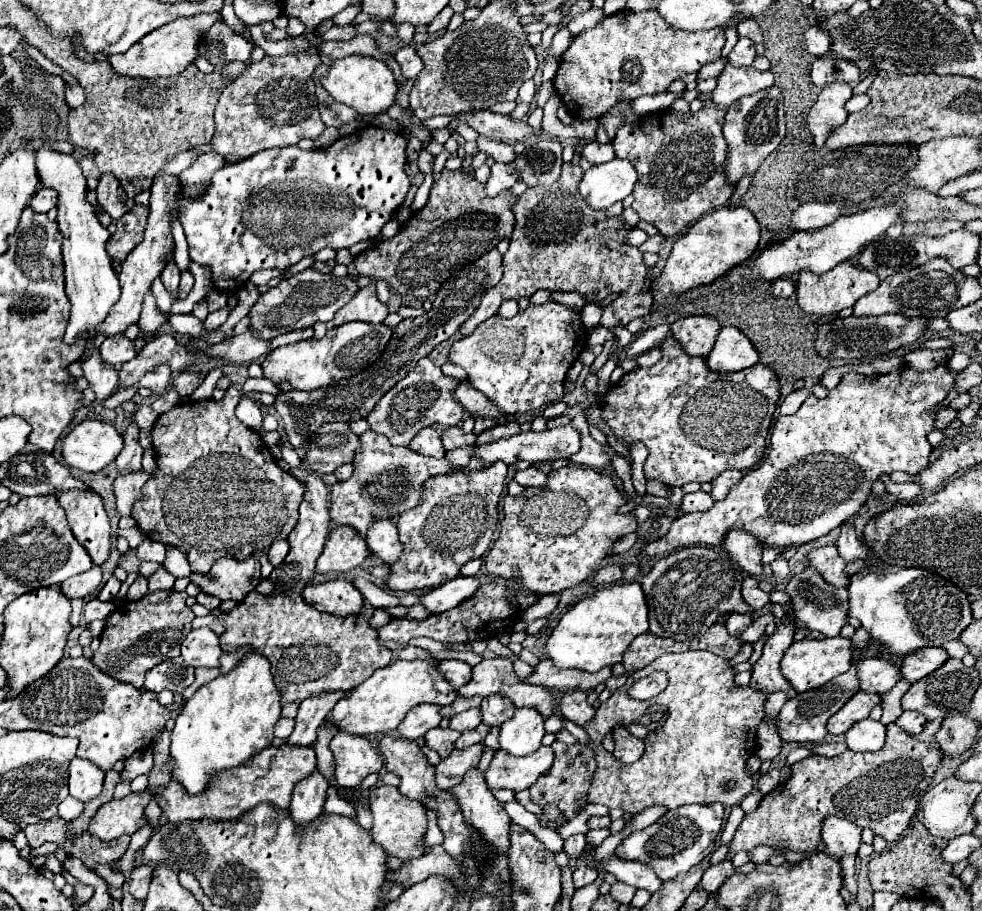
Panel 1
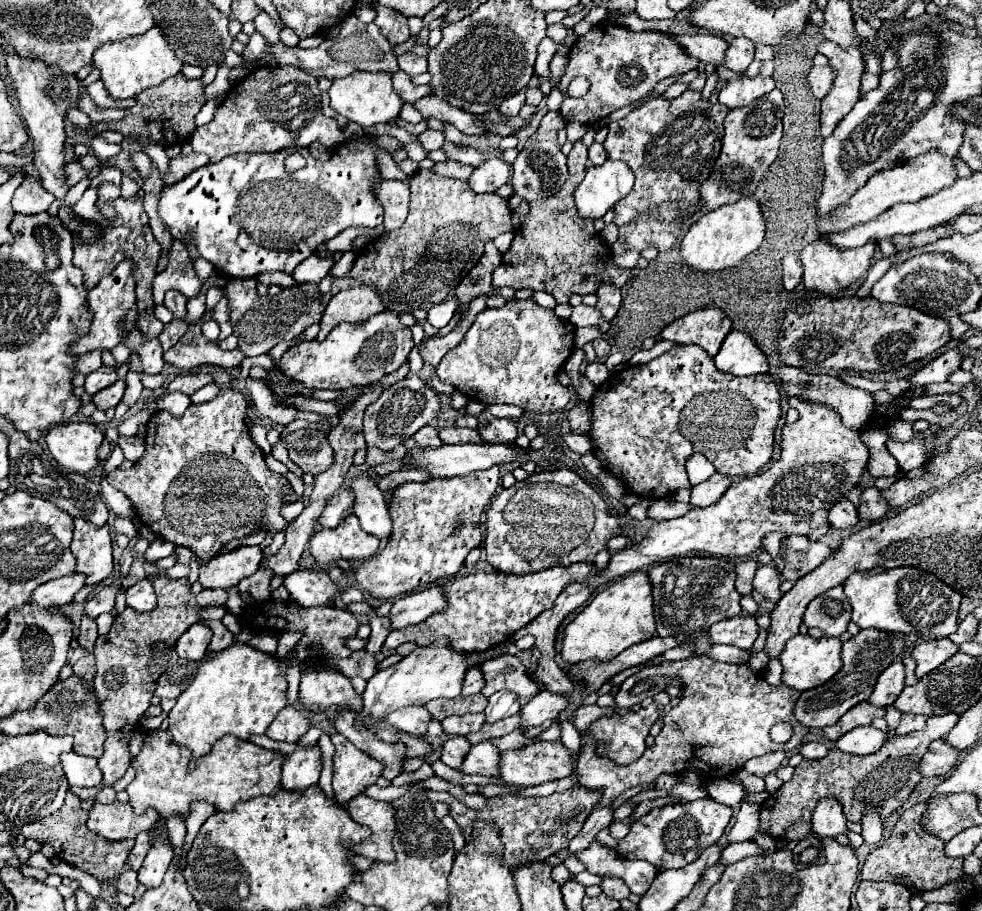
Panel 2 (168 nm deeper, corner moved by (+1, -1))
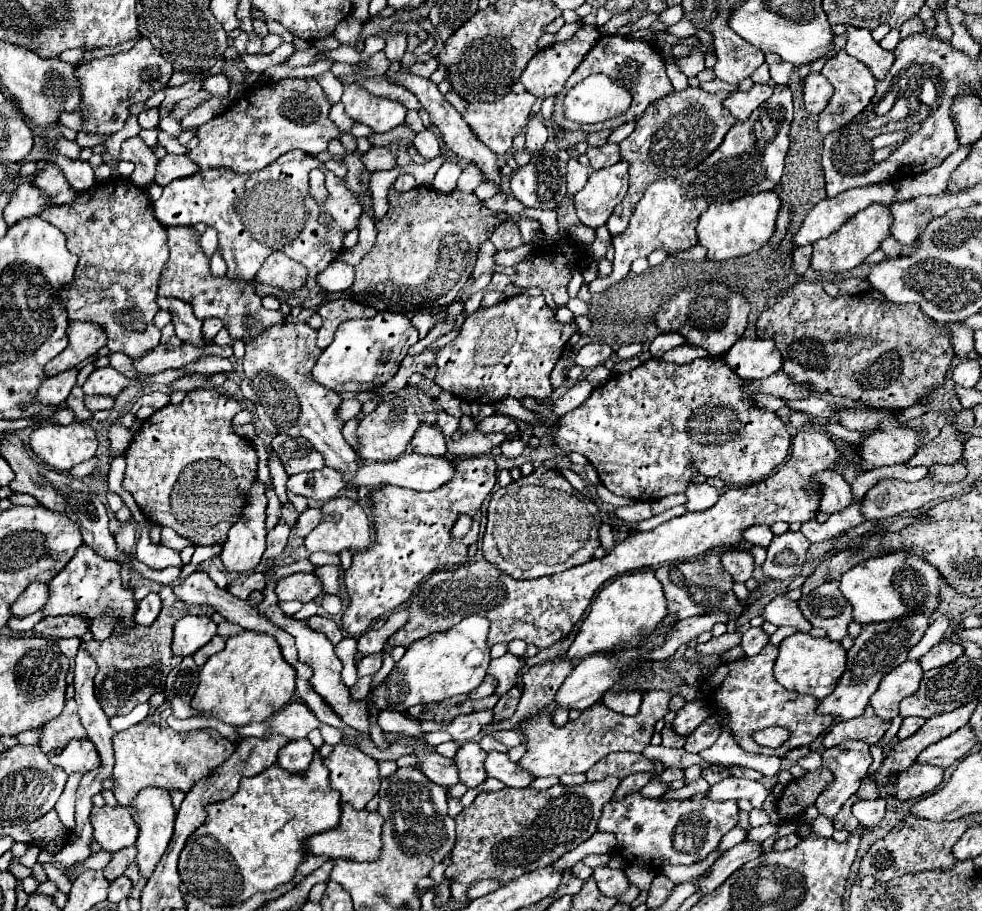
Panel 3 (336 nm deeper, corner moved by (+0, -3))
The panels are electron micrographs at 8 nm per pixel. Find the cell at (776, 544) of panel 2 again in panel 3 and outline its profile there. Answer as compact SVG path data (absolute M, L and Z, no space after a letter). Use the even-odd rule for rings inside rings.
M750 526L750 528L746 528L746 530L742 532L742 538L744 538L746 542L758 544L758 546L764 546L764 548L770 544L772 536L774 536L774 534L770 532L768 526Z

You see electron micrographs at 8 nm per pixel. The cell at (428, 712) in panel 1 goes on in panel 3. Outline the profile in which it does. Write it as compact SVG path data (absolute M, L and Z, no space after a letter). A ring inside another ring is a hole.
M382 710L378 716L378 724L382 728L382 732L406 732L406 734L422 734L420 730L420 722L410 720L406 714L398 712L398 710Z

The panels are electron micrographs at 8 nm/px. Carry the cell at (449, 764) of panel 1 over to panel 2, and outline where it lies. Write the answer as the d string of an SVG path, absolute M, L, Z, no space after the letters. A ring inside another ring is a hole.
M485 740L485 742L479 742L477 746L471 746L459 770L463 774L497 776L497 768L499 768L499 750Z

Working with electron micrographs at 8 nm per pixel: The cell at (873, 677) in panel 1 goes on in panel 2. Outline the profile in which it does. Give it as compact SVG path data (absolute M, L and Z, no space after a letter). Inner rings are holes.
M895 660L877 678L877 684L873 688L873 694L869 696L869 702L877 704L877 706L883 706L883 708L893 704L895 698L903 690L903 680L905 680L905 664L901 660Z

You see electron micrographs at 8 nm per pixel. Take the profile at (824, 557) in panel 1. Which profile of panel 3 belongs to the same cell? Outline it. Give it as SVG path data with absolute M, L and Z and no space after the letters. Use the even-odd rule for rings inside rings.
M800 530L774 536L766 548L768 556L762 566L764 574L772 580L788 580L798 576L804 570L808 546L810 542Z

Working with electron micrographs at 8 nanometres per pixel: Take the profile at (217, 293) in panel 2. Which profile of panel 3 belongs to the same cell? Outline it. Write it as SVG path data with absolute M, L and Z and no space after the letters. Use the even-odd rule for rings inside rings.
M158 296L156 304L162 310L168 310L172 314L172 324L176 326L176 336L182 342L188 342L188 344L198 346L198 348L212 344L210 340L204 338L204 334L202 334L202 322L198 318L194 318L192 306L188 302L180 302L178 298Z

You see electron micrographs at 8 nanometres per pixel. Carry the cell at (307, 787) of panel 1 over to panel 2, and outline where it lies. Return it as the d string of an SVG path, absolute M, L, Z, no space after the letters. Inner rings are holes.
M301 746L285 758L283 768L283 788L289 792L305 792L309 786L319 782L323 768L321 750L317 746Z

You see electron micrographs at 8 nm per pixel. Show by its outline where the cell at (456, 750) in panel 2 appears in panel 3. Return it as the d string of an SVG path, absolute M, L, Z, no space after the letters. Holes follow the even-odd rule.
M466 742L454 756L454 762L460 770L460 782L468 788L476 788L486 780L484 754L486 752L476 742Z

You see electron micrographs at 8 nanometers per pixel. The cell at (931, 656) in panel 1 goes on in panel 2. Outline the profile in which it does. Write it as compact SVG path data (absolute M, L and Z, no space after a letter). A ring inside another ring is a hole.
M945 638L945 640L929 640L929 642L917 644L913 648L913 652L911 652L911 658L917 664L915 676L921 678L921 676L929 674L937 666L941 666L945 660L949 660L957 650L959 650L957 644L953 644L949 638Z

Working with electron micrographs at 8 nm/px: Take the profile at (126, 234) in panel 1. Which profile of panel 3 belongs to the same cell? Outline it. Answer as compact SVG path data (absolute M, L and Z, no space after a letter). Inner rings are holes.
M110 178L104 184L96 184L92 192L90 190L76 192L76 198L68 204L46 206L38 216L56 226L58 230L62 230L66 234L66 248L78 256L74 280L64 290L58 292L58 298L66 308L68 320L94 322L100 328L104 328L108 338L106 346L110 352L122 352L126 356L140 358L142 354L148 352L148 348L158 346L160 330L154 326L154 316L160 308L156 306L154 298L158 292L160 270L168 258L168 246L166 246L166 228L156 220L150 196L124 178L114 180Z

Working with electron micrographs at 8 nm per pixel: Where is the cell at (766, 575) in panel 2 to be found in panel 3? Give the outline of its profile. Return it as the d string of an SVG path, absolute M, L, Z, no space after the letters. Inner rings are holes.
M776 596L766 608L764 618L774 626L792 626L798 632L810 632L810 622L802 616L796 602L790 602L786 596Z

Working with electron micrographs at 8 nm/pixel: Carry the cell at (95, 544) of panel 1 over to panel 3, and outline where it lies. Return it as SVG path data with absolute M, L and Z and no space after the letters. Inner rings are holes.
M86 544L78 548L74 558L66 564L62 572L58 572L48 582L48 600L42 606L42 616L82 616L88 622L92 622L98 616L110 616L114 620L114 628L122 624L124 630L130 630L136 626L134 612L136 612L136 600L132 600L132 592L122 586L120 578L120 566L118 562L106 562L106 558L98 558L94 550L90 550Z

